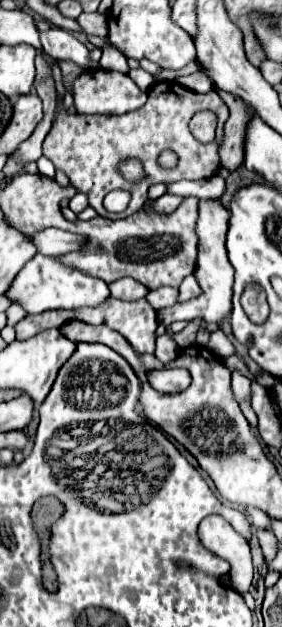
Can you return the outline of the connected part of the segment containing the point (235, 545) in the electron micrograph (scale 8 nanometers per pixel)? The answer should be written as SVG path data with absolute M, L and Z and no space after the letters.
M209 515L199 525L199 539L209 551L231 563L233 587L243 593L253 581L253 563L247 541L219 515Z

